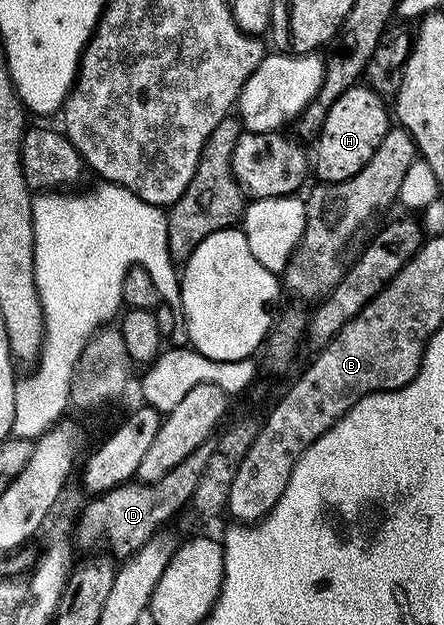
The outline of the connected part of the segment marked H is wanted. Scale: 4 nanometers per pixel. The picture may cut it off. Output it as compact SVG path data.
M350 86L335 103L325 109L325 121L319 125L315 136L317 156L315 152L311 160L311 168L318 181L327 184L343 182L359 174L359 170L371 162L371 154L379 150L379 142L383 142L390 130L391 112L385 109L386 101L381 93L374 92L368 86L357 87Z

